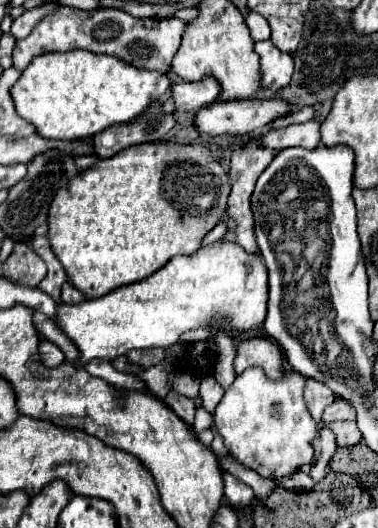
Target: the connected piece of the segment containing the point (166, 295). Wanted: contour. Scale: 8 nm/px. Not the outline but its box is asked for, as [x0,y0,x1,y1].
[56,241,268,367]

